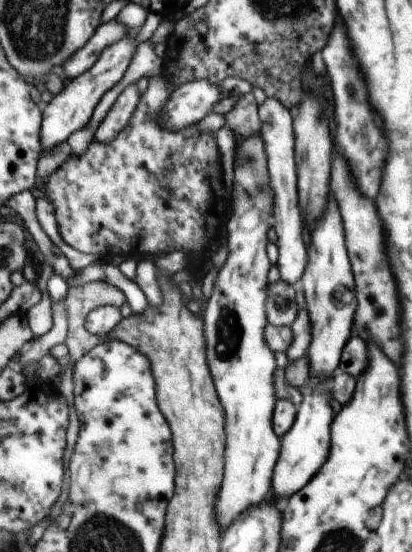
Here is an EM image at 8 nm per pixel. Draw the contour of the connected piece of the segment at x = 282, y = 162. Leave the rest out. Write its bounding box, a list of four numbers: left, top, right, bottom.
[259,98,308,286]

